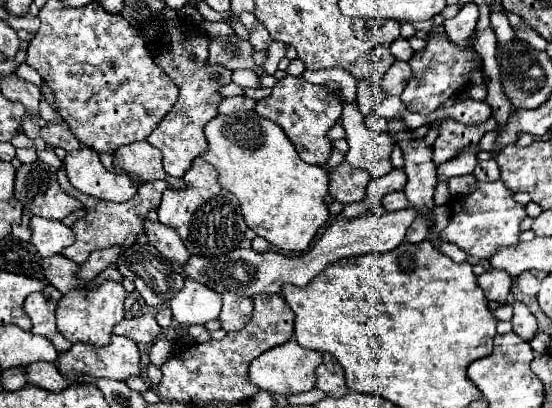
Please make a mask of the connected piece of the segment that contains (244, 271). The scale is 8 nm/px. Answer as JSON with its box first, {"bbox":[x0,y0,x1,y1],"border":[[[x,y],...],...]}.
{"bbox":[184,210,416,296],"border":[[[398,210],[398,212],[386,212],[382,216],[358,216],[354,220],[338,218],[332,222],[322,238],[314,244],[312,250],[296,254],[296,256],[286,256],[280,252],[254,252],[238,248],[232,250],[220,258],[204,258],[204,256],[192,256],[188,260],[188,266],[184,272],[190,278],[196,278],[200,284],[206,284],[208,288],[216,292],[234,292],[234,294],[244,294],[244,296],[256,296],[256,294],[276,294],[282,284],[290,282],[294,286],[306,286],[310,284],[318,274],[324,272],[330,264],[336,260],[348,258],[348,256],[362,256],[362,254],[380,254],[380,252],[390,252],[396,248],[404,236],[408,226],[412,224],[416,212],[414,210]]]}

